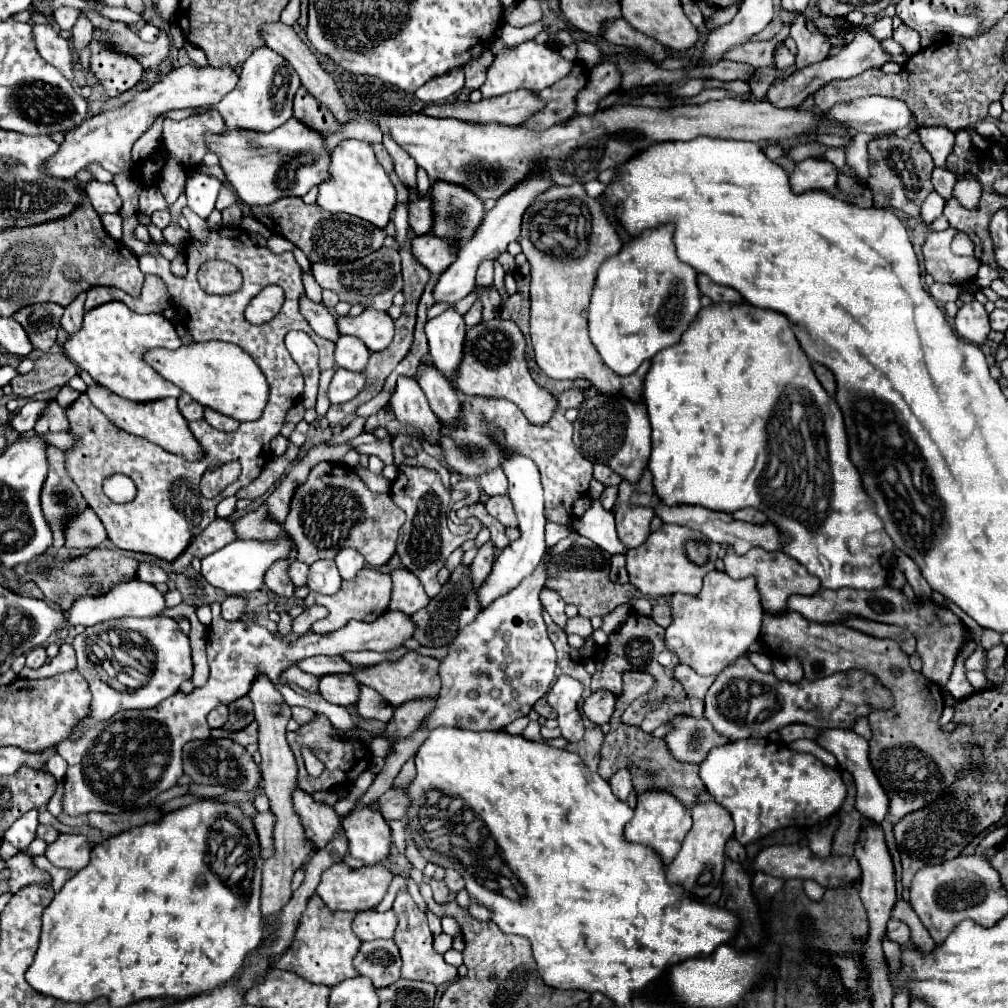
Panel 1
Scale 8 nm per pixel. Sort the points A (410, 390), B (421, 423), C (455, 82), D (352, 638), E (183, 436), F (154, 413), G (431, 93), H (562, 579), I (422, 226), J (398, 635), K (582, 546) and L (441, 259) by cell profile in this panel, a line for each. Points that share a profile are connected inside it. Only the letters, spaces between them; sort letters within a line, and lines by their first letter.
A B
C G
D J
E F
H K
I
L

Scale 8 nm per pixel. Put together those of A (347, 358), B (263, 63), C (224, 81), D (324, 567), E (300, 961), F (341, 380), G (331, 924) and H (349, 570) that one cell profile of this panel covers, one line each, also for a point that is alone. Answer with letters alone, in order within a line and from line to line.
A
B
C
D
E G
F
H

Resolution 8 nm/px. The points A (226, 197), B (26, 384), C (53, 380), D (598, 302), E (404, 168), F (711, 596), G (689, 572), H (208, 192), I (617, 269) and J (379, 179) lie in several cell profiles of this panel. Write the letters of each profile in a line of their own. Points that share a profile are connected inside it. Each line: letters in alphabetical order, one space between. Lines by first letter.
A
B C
D I
E
F
G
H
J

